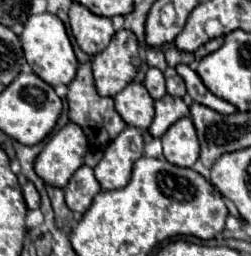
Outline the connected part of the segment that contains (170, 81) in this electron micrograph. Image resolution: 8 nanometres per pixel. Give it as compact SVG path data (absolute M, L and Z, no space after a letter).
M175 74L175 76L167 78L167 94L169 96L177 96L177 98L185 98L187 90L185 90L185 82L183 82L181 76Z

